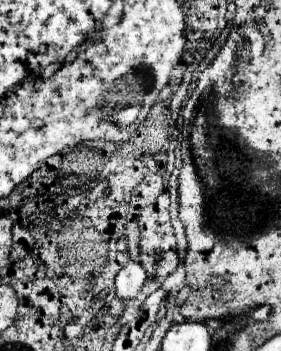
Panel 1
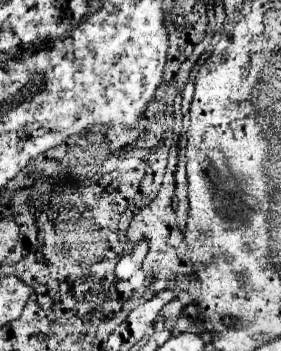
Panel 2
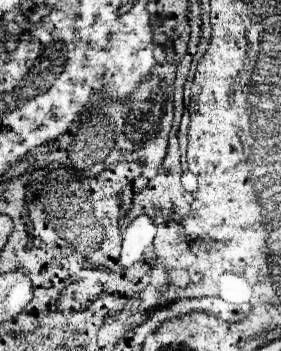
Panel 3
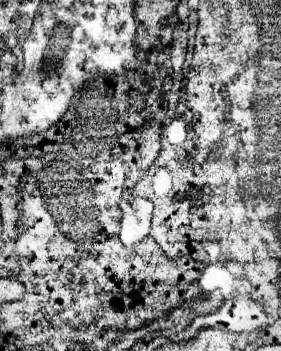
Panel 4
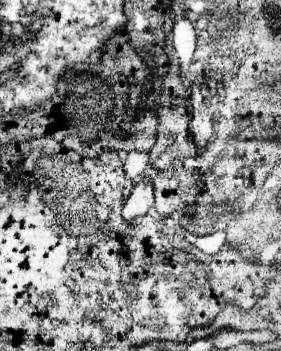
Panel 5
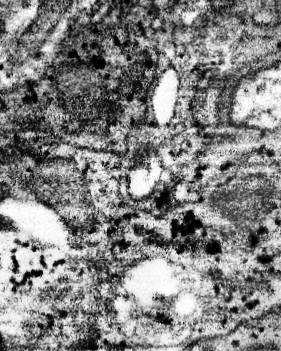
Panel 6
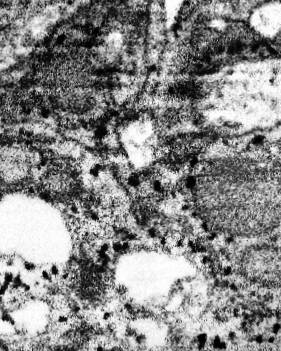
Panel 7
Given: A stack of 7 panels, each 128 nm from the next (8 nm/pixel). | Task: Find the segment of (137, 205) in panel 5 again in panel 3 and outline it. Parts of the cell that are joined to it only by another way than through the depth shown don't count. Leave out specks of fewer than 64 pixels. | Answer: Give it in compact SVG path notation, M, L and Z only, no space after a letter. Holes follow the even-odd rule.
M142 214L134 218L132 224L128 224L124 238L122 238L122 256L120 262L124 266L132 266L142 258L146 250L152 248L152 240L156 236L156 226L150 220L150 216Z

